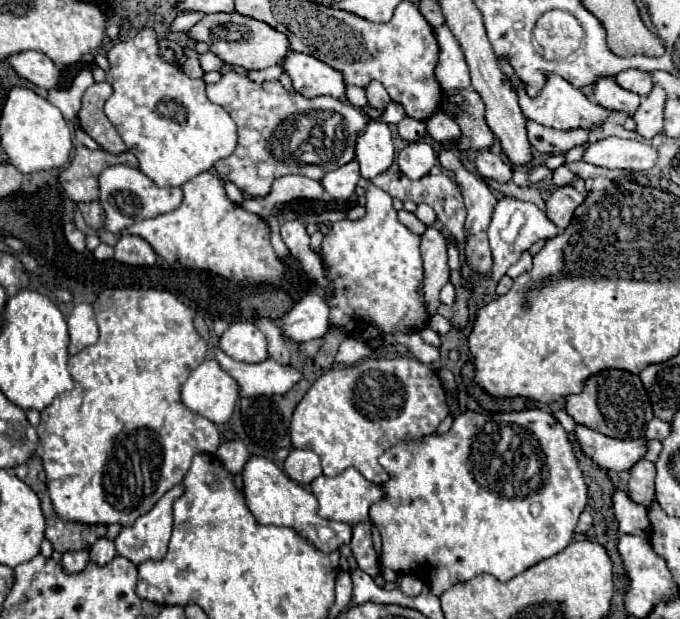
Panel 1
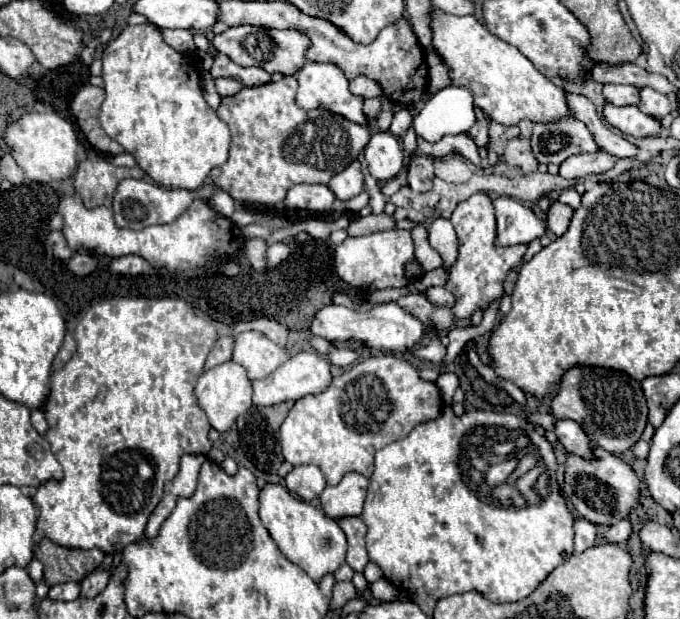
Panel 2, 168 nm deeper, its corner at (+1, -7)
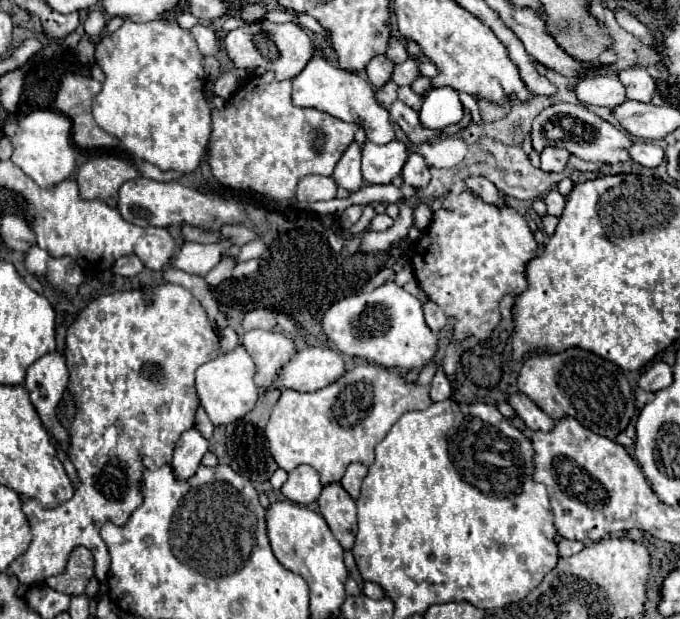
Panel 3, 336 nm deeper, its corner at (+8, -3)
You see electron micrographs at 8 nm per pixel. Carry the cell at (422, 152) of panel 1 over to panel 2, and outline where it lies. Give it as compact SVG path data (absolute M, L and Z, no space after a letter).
M417 154L411 158L407 168L407 184L413 192L427 192L433 182L433 158Z

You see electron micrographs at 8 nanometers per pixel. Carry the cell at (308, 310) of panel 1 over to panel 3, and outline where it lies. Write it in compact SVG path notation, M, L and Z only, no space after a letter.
M386 282L372 292L354 294L336 302L324 314L322 328L340 352L384 368L422 368L430 364L438 352L438 338L424 322L422 302L396 282Z

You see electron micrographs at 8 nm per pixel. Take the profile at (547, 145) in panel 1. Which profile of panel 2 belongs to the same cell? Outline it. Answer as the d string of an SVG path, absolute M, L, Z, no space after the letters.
M569 116L555 124L537 124L531 134L531 150L541 164L561 164L573 154L595 152L599 146L587 126Z

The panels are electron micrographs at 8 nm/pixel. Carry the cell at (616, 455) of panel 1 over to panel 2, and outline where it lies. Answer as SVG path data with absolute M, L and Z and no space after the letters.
M557 420L555 434L569 454L577 454L581 458L597 458L593 454L593 440L585 434L585 430L581 430L581 426L577 426L577 422Z

